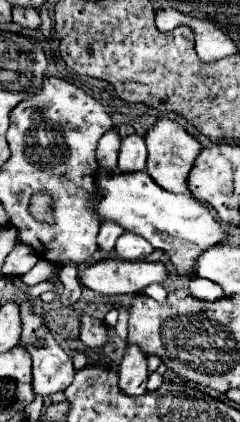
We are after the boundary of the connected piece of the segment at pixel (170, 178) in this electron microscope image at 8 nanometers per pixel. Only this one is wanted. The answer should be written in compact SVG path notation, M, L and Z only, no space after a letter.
M160 118L146 134L146 146L148 146L148 164L146 164L146 172L152 176L152 180L156 180L156 184L160 184L164 190L174 192L174 194L186 194L192 196L192 192L188 190L188 176L190 170L194 166L194 160L198 158L202 146L200 142L186 132L186 128L182 124L178 124L176 120L170 118Z

